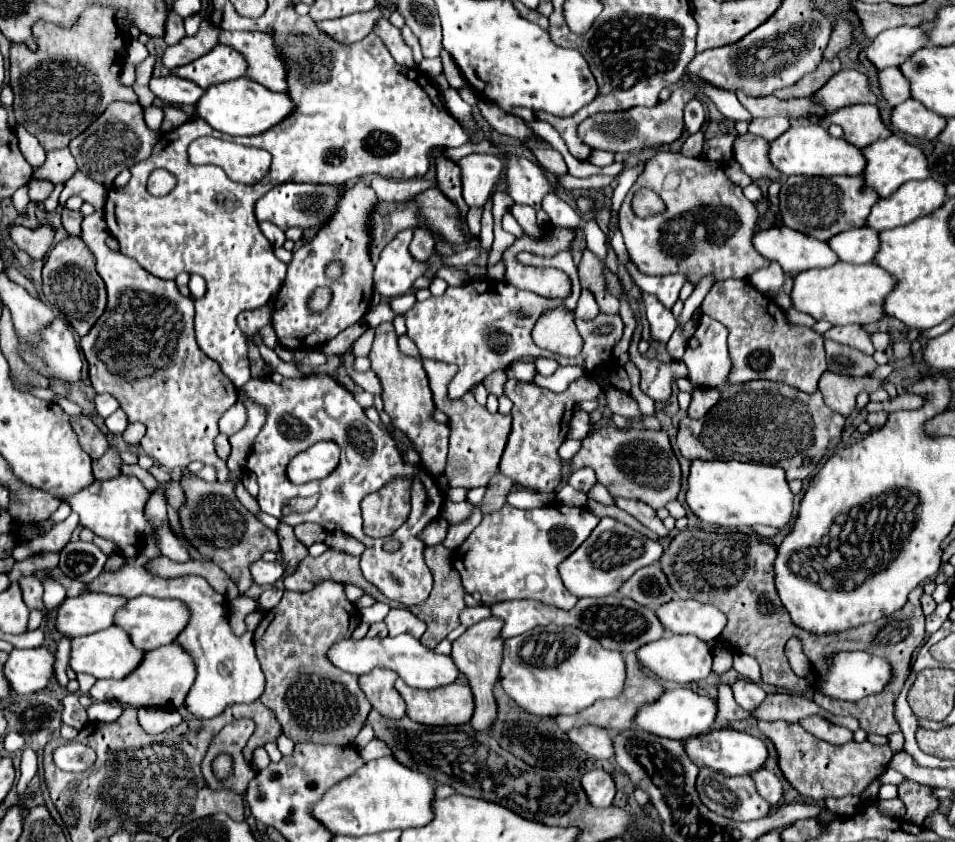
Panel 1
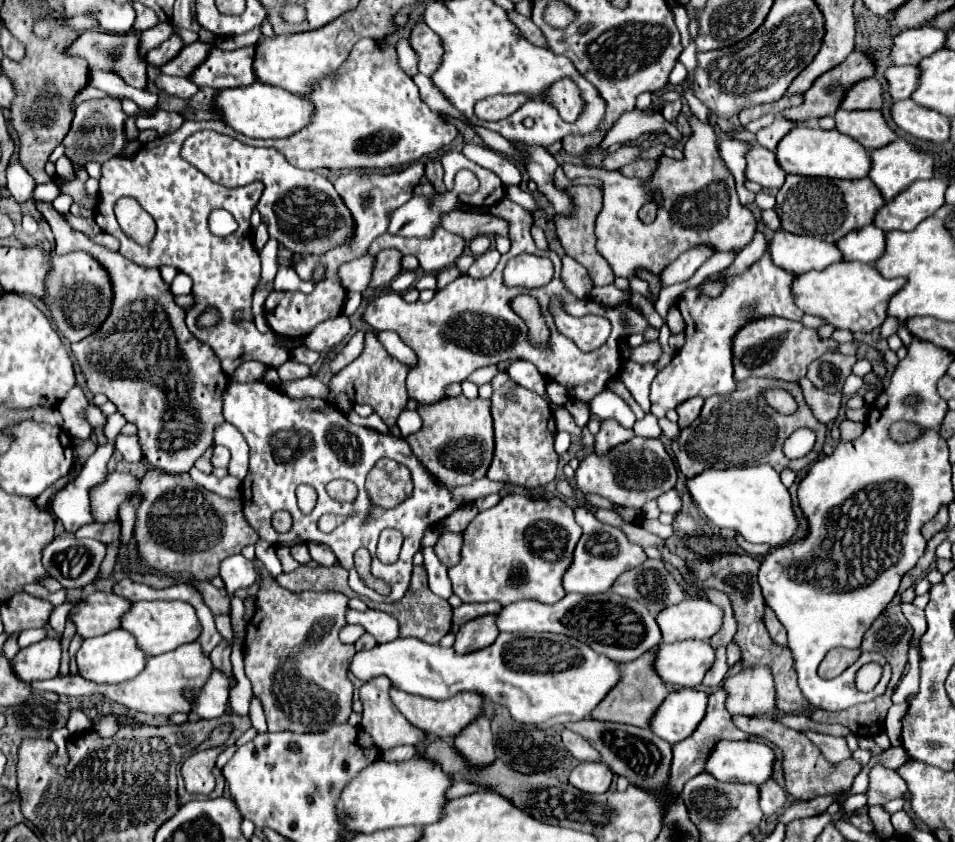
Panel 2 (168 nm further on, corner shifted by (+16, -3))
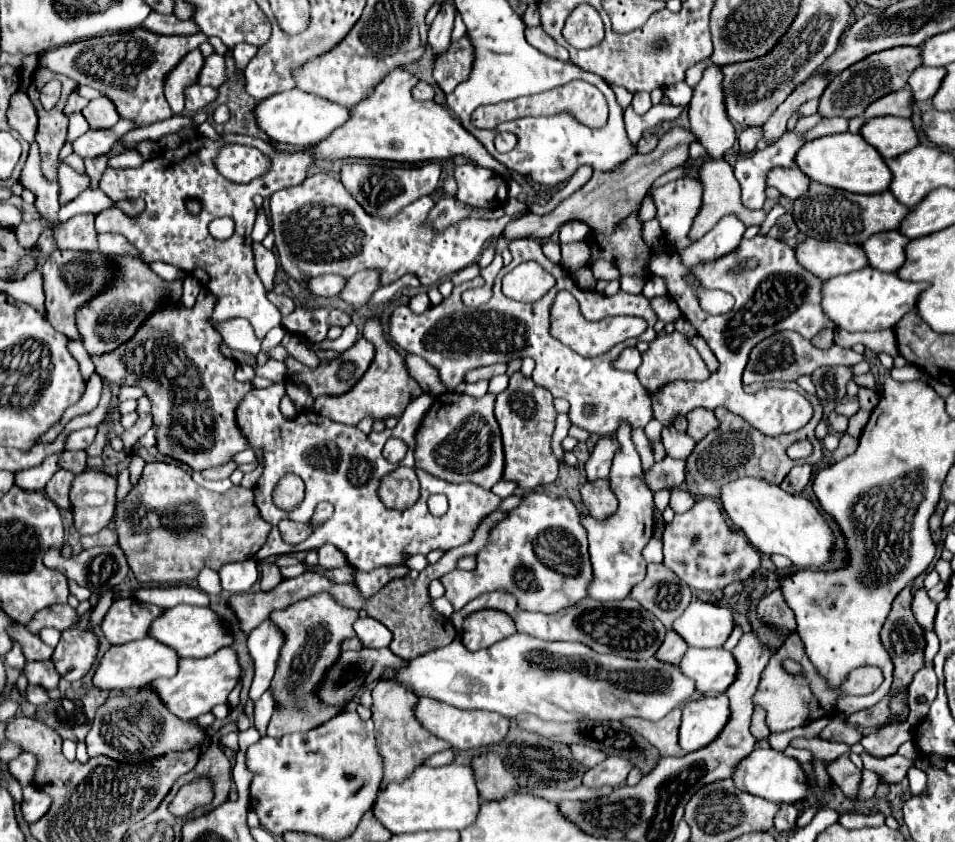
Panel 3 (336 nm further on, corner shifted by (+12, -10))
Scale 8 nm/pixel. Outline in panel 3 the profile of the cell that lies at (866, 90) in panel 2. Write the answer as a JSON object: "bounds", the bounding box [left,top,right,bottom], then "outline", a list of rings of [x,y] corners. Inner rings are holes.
{"bounds":[864,89,912,117],"outline":[[[902,89],[892,95],[886,95],[878,101],[874,101],[866,111],[864,117],[880,117],[880,115],[896,115],[896,117],[912,117],[912,91]]]}

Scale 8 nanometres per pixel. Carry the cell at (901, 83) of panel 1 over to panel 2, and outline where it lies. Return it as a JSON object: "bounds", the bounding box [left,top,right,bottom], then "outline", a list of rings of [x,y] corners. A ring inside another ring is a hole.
{"bounds":[884,66,918,102],"outline":[[[890,66],[884,72],[884,78],[888,82],[888,94],[892,96],[894,102],[910,98],[918,84],[916,66]]]}

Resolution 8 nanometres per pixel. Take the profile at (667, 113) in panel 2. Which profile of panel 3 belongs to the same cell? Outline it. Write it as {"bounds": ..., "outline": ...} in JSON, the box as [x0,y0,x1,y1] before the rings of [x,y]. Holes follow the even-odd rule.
{"bounds":[664,81,693,106],"outline":[[[685,81],[678,82],[664,89],[664,95],[673,105],[687,106],[692,98],[693,90]]]}

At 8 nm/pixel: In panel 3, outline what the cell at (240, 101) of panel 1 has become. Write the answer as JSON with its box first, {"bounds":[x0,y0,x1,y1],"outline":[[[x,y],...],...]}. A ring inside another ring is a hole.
{"bounds":[256,89,350,147],"outline":[[[300,89],[276,93],[256,105],[256,119],[260,123],[260,129],[278,143],[290,143],[296,147],[316,147],[320,141],[324,141],[334,129],[344,125],[350,119],[350,109],[342,107],[338,103],[332,103],[328,99],[322,99],[314,93],[306,93]]]}

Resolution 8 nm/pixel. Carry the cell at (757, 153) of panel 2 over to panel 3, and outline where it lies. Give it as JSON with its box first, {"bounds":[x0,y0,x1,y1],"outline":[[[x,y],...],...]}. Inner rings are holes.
{"bounds":[768,167,810,201],"outline":[[[776,167],[768,173],[768,187],[776,187],[784,197],[794,201],[804,193],[808,193],[810,177],[804,175],[798,167],[792,167],[792,169]]]}

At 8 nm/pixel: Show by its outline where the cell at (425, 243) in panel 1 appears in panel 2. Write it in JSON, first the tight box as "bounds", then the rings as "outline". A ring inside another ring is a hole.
{"bounds":[370,248,402,286],"outline":[[[394,248],[382,250],[376,256],[376,268],[372,274],[372,284],[370,286],[384,286],[392,282],[402,270],[402,254]]]}

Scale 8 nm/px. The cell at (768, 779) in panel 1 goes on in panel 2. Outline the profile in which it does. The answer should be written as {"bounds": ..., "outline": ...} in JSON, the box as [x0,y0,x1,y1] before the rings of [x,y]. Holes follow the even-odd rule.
{"bounds":[758,780,786,816],"outline":[[[766,780],[758,788],[760,788],[760,808],[762,808],[762,812],[766,816],[778,814],[784,808],[784,804],[786,804],[784,788],[778,786],[774,780]]]}

